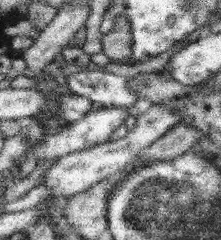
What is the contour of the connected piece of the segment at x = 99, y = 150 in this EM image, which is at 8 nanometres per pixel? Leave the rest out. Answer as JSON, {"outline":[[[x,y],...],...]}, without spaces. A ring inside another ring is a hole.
{"outline":[[[160,103],[152,105],[146,113],[142,113],[136,119],[136,124],[128,131],[128,134],[119,141],[106,141],[100,145],[94,145],[89,149],[72,151],[68,155],[58,158],[42,178],[43,185],[52,190],[51,195],[63,195],[72,197],[90,189],[94,184],[106,179],[110,174],[116,174],[120,170],[132,165],[141,152],[152,146],[160,137],[169,133],[176,125],[180,124],[181,115],[172,113],[171,105]]]}

